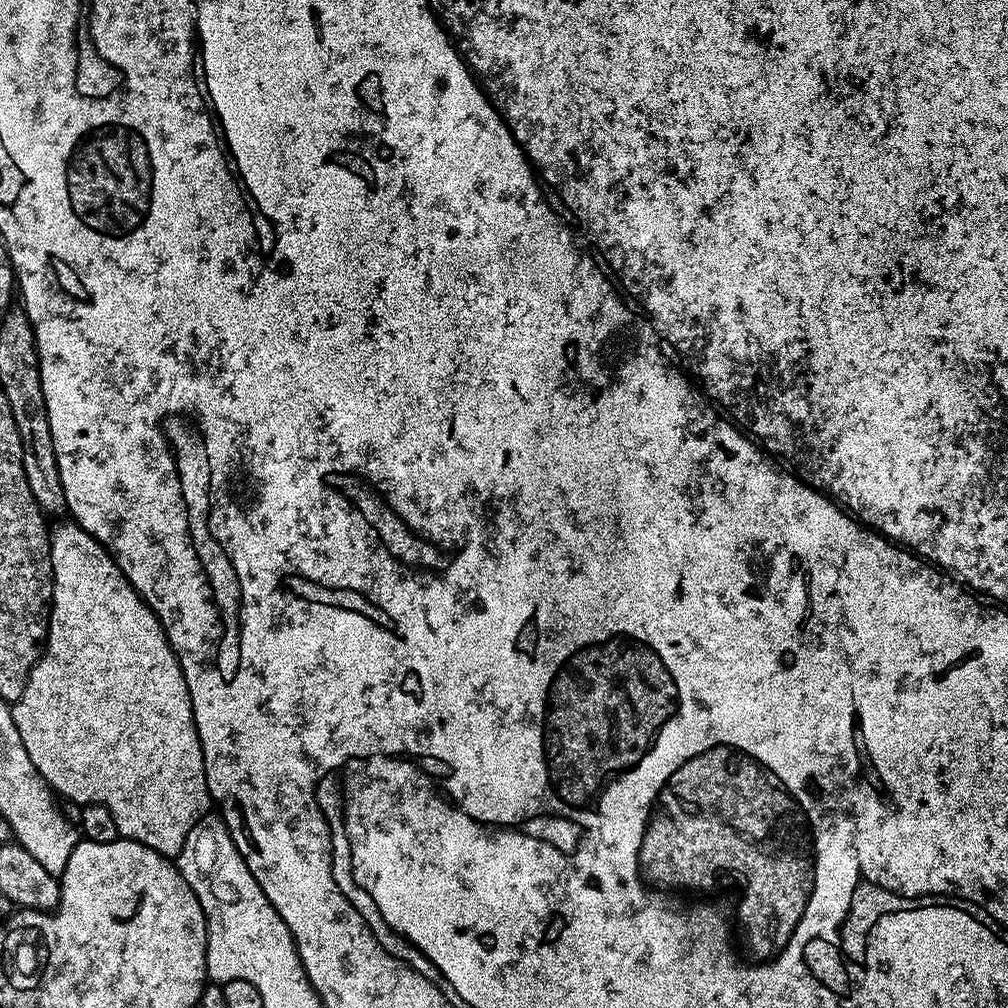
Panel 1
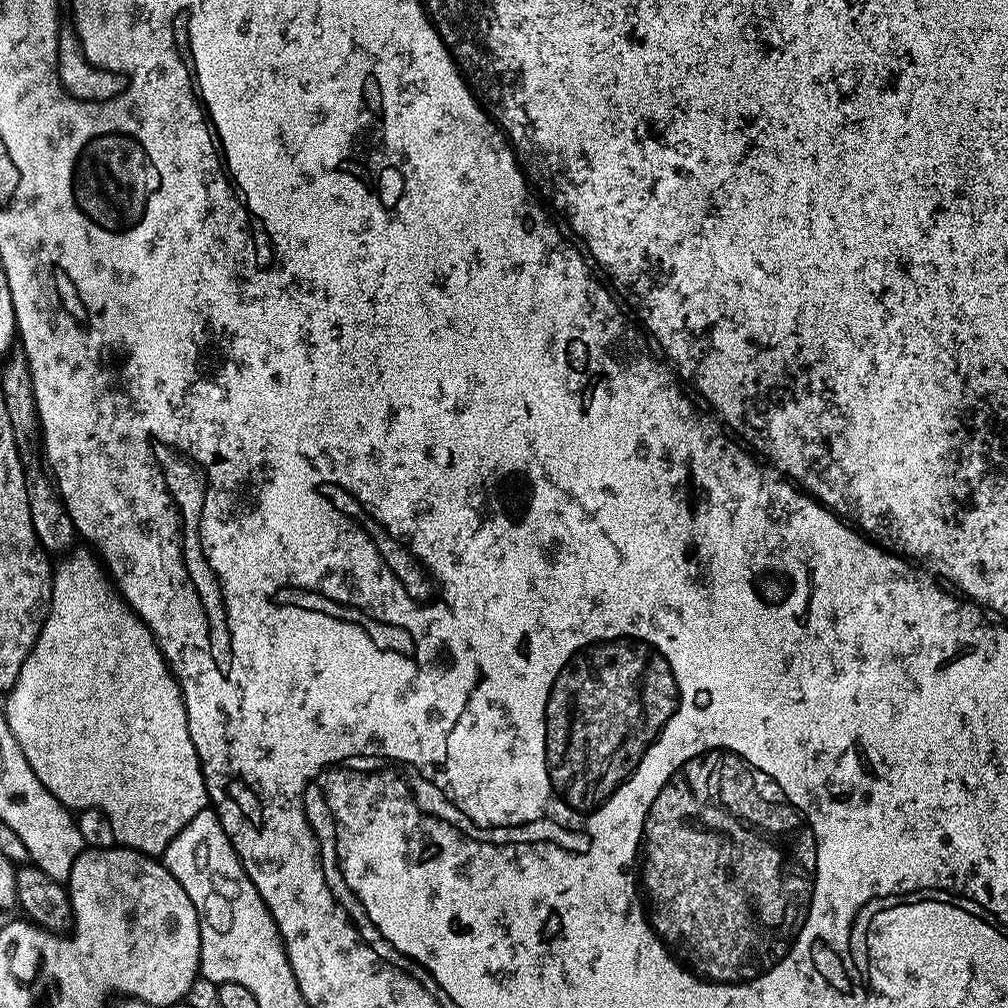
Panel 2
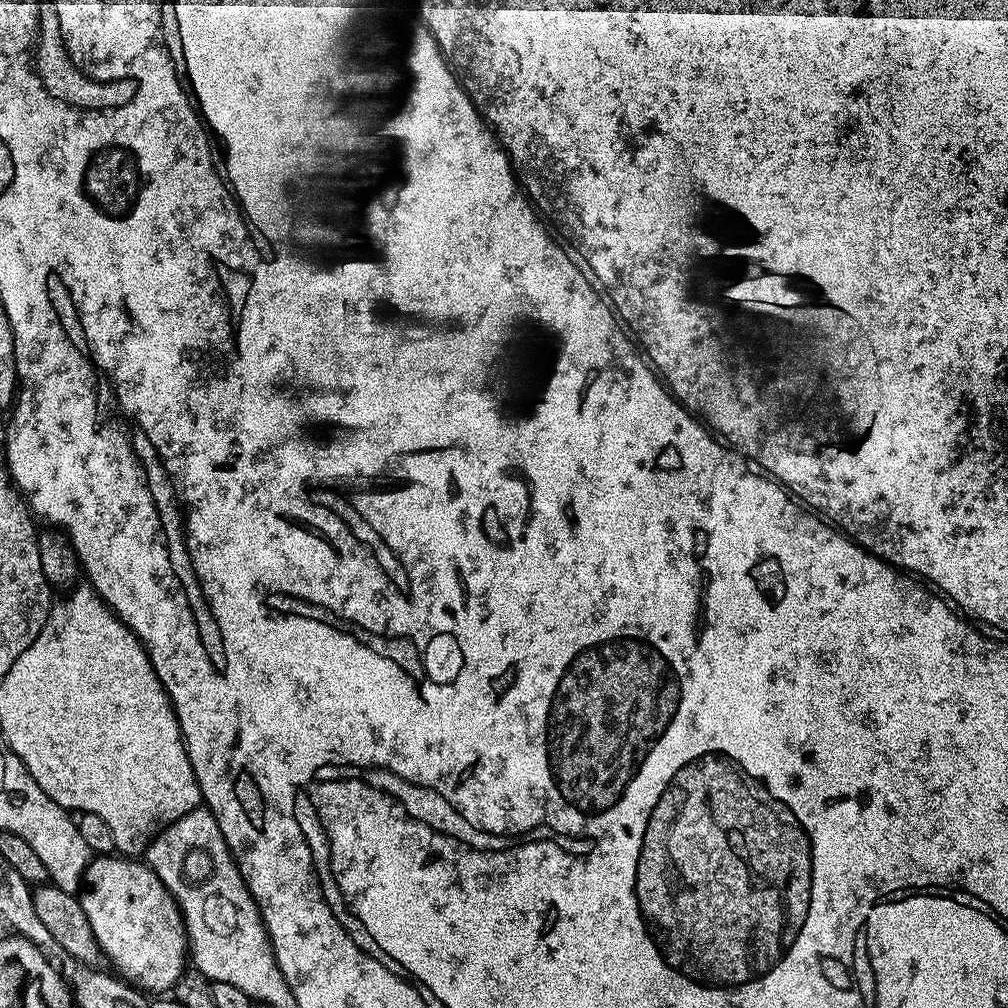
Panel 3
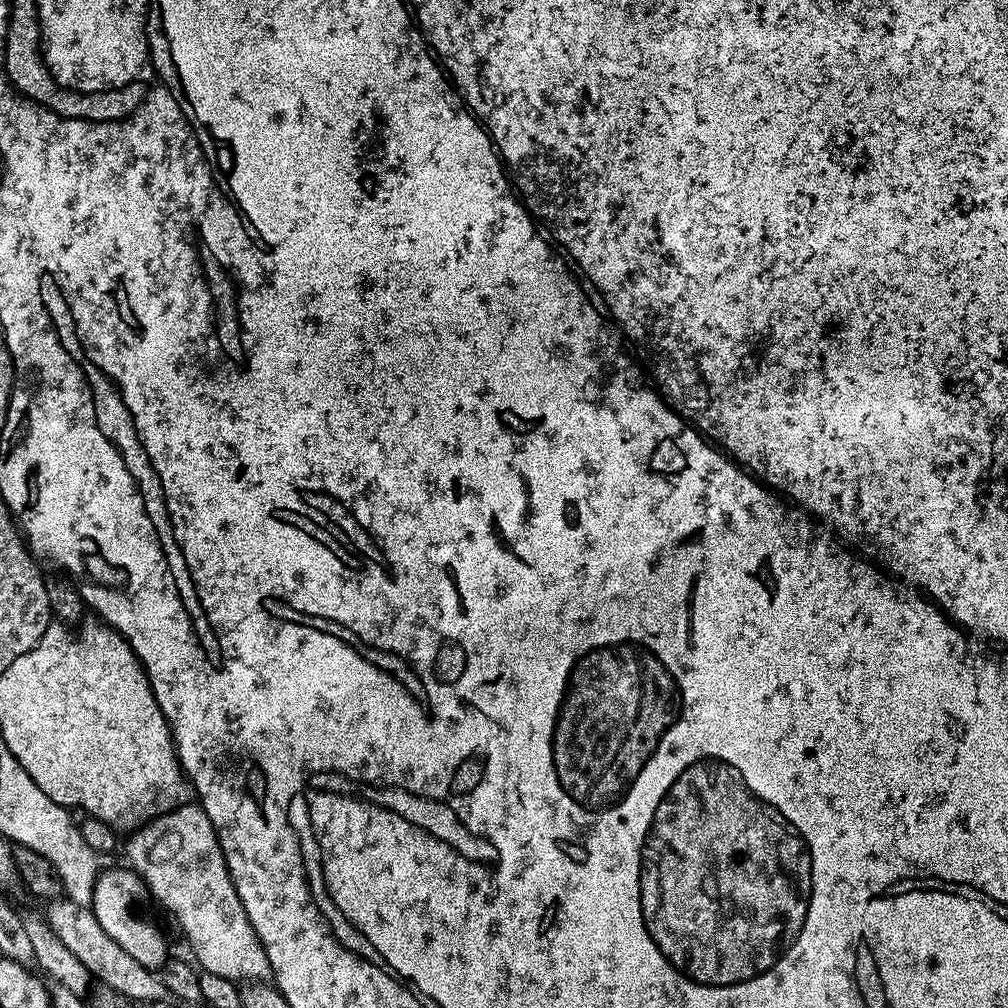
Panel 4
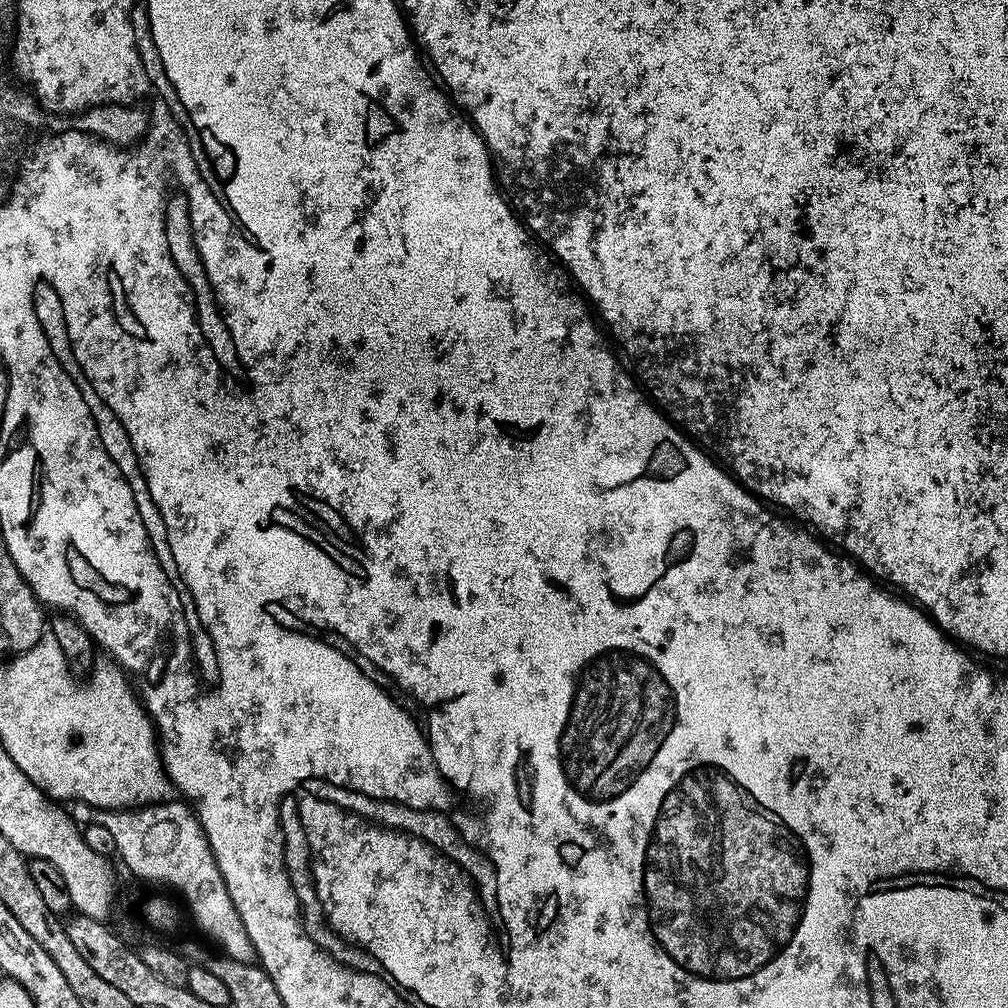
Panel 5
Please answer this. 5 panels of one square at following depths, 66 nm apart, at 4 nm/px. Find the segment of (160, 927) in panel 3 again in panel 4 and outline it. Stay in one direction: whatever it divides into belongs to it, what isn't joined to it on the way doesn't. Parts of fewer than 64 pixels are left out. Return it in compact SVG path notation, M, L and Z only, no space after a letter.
M105 867L101 871L94 886L90 907L98 918L98 922L102 922L102 930L106 930L106 934L110 934L110 938L114 938L114 942L118 942L118 946L122 946L122 950L126 950L126 954L130 954L135 961L142 962L142 966L160 970L170 959L168 940L158 925L136 916L136 903L146 896L146 885L140 875L133 872L131 867L123 867Z

